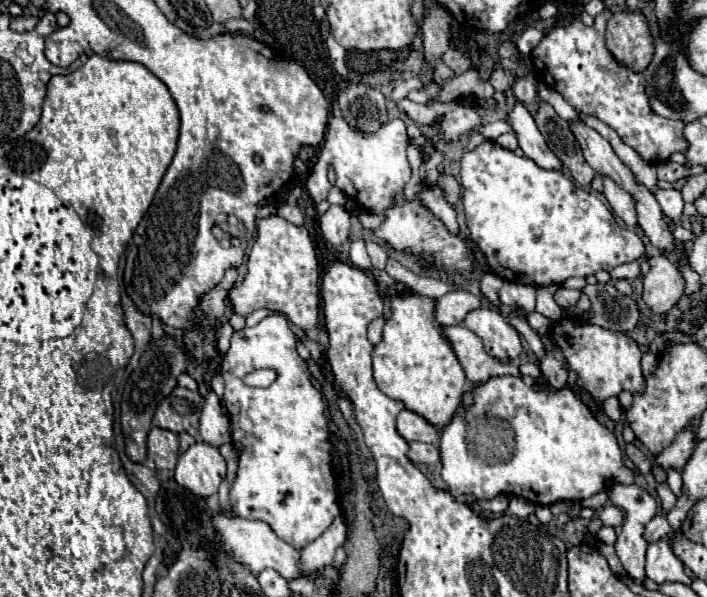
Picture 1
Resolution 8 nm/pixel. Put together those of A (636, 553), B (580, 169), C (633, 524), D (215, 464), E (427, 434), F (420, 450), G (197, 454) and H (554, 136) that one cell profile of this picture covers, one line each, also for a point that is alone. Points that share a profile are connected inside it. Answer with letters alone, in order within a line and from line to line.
A C
B H
D G
E
F

